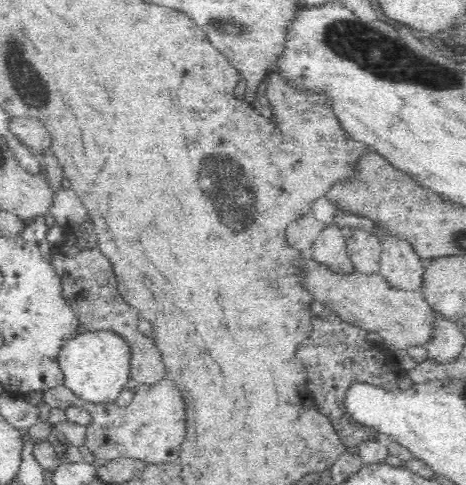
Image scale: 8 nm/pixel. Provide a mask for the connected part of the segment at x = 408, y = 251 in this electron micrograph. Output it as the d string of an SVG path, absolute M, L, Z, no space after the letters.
M381 223L368 224L380 237L380 273L391 287L399 290L421 290L425 266L419 253L405 238L392 234Z

